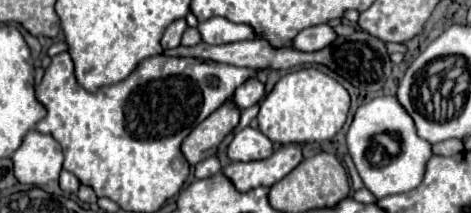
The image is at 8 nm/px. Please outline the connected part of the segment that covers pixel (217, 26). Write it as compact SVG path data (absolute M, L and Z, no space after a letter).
M214 16L200 22L198 30L206 44L226 44L256 38L256 32L250 24L234 24L222 16Z

